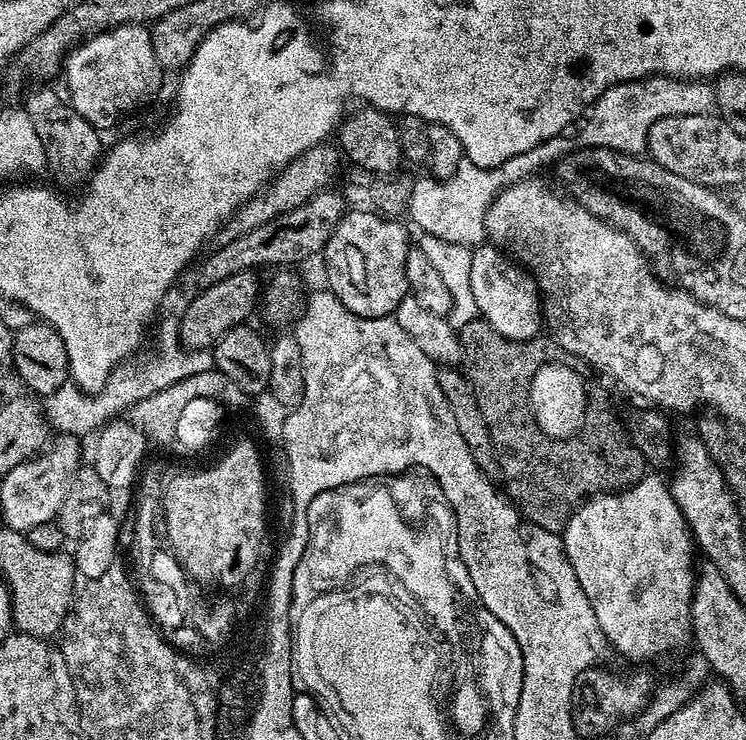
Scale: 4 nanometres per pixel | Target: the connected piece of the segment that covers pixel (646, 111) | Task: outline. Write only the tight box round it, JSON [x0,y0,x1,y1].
[576,74,716,155]

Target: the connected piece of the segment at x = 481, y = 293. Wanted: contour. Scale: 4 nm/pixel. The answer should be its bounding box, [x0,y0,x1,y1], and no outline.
[470,242,542,340]

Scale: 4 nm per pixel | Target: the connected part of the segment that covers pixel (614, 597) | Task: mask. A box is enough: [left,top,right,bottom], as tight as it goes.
[562,474,697,660]

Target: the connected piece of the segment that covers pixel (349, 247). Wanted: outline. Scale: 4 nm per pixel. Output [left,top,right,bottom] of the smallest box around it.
[322,210,410,318]

